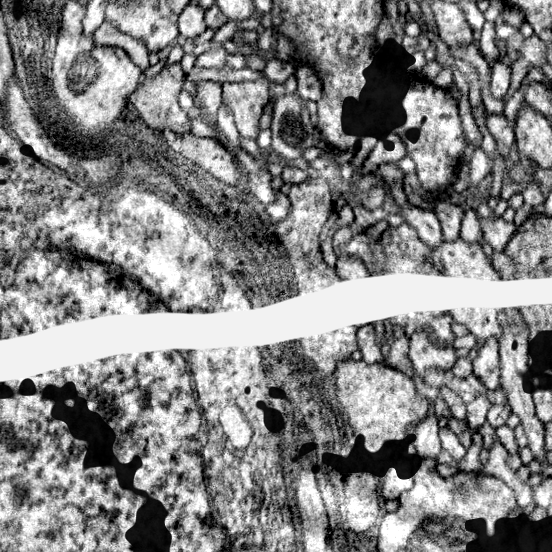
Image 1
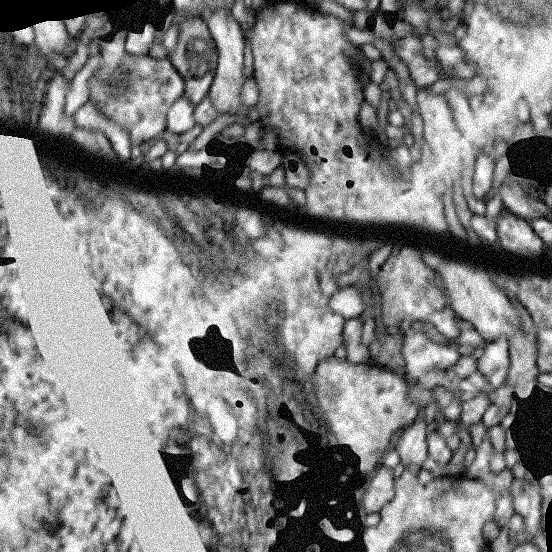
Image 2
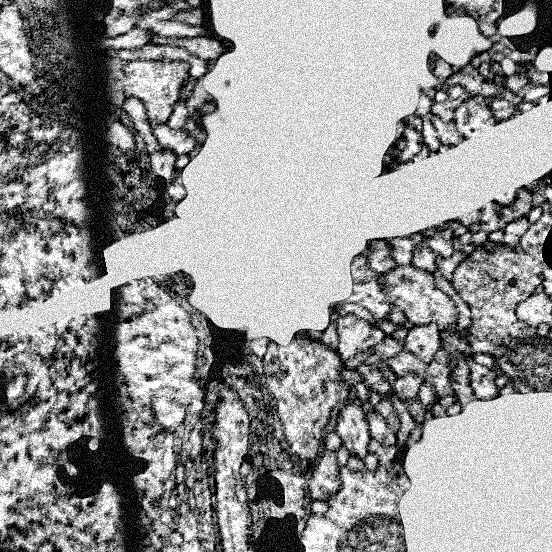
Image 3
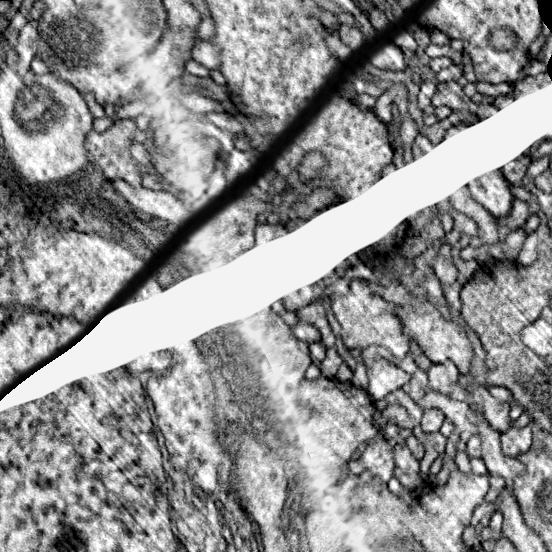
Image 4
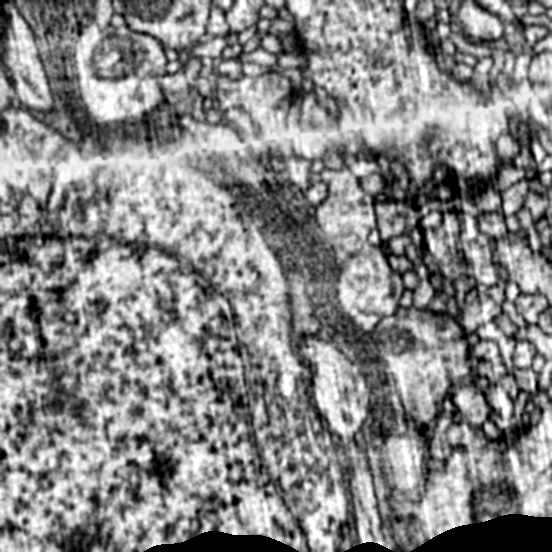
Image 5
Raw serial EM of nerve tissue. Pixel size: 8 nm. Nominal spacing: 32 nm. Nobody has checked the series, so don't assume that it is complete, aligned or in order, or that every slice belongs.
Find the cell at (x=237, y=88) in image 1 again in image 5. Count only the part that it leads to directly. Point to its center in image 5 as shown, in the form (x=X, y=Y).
(x=267, y=99)

